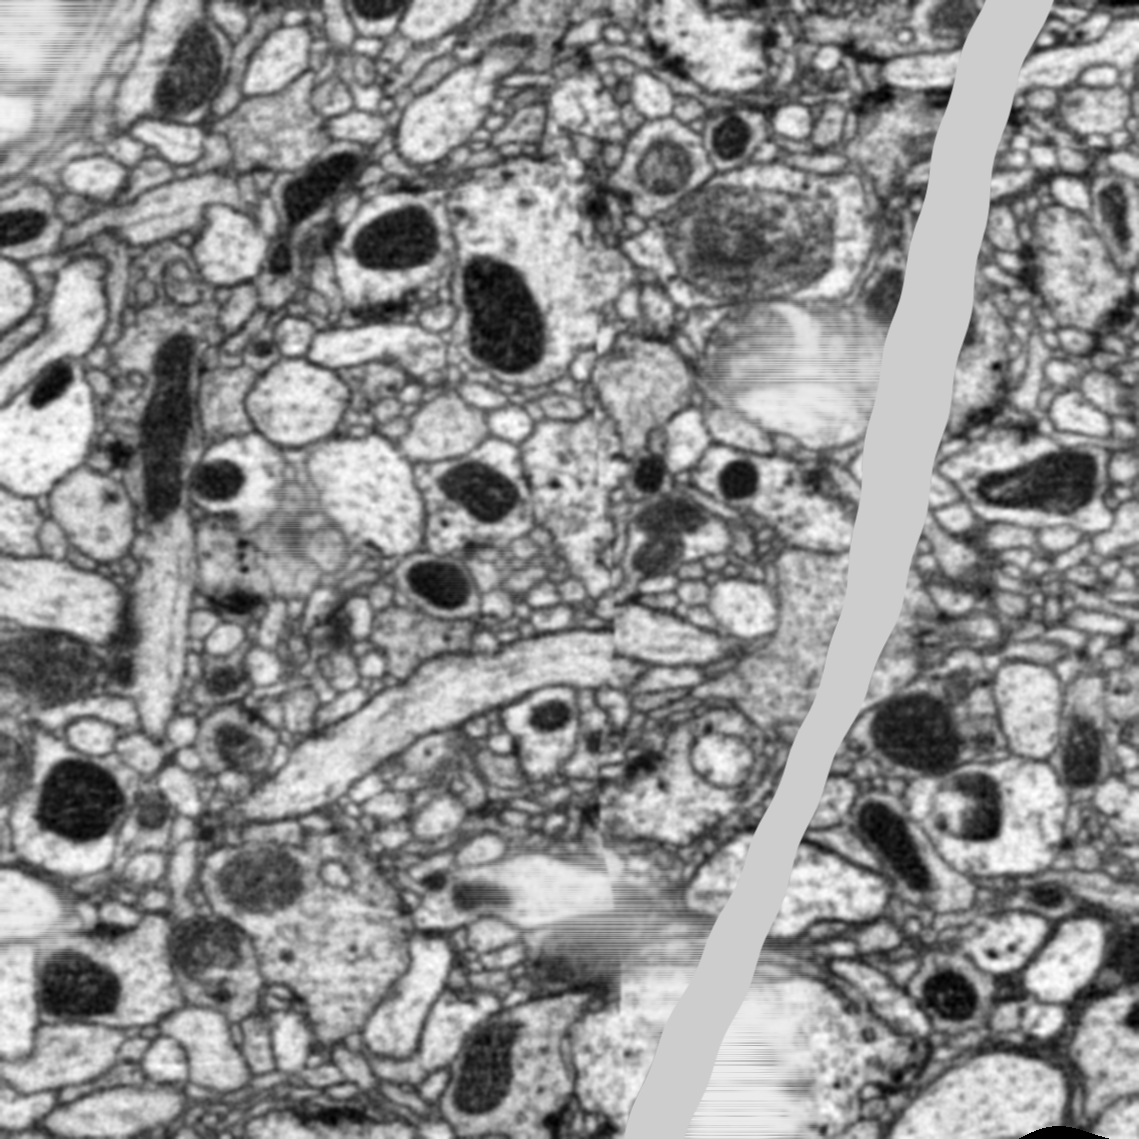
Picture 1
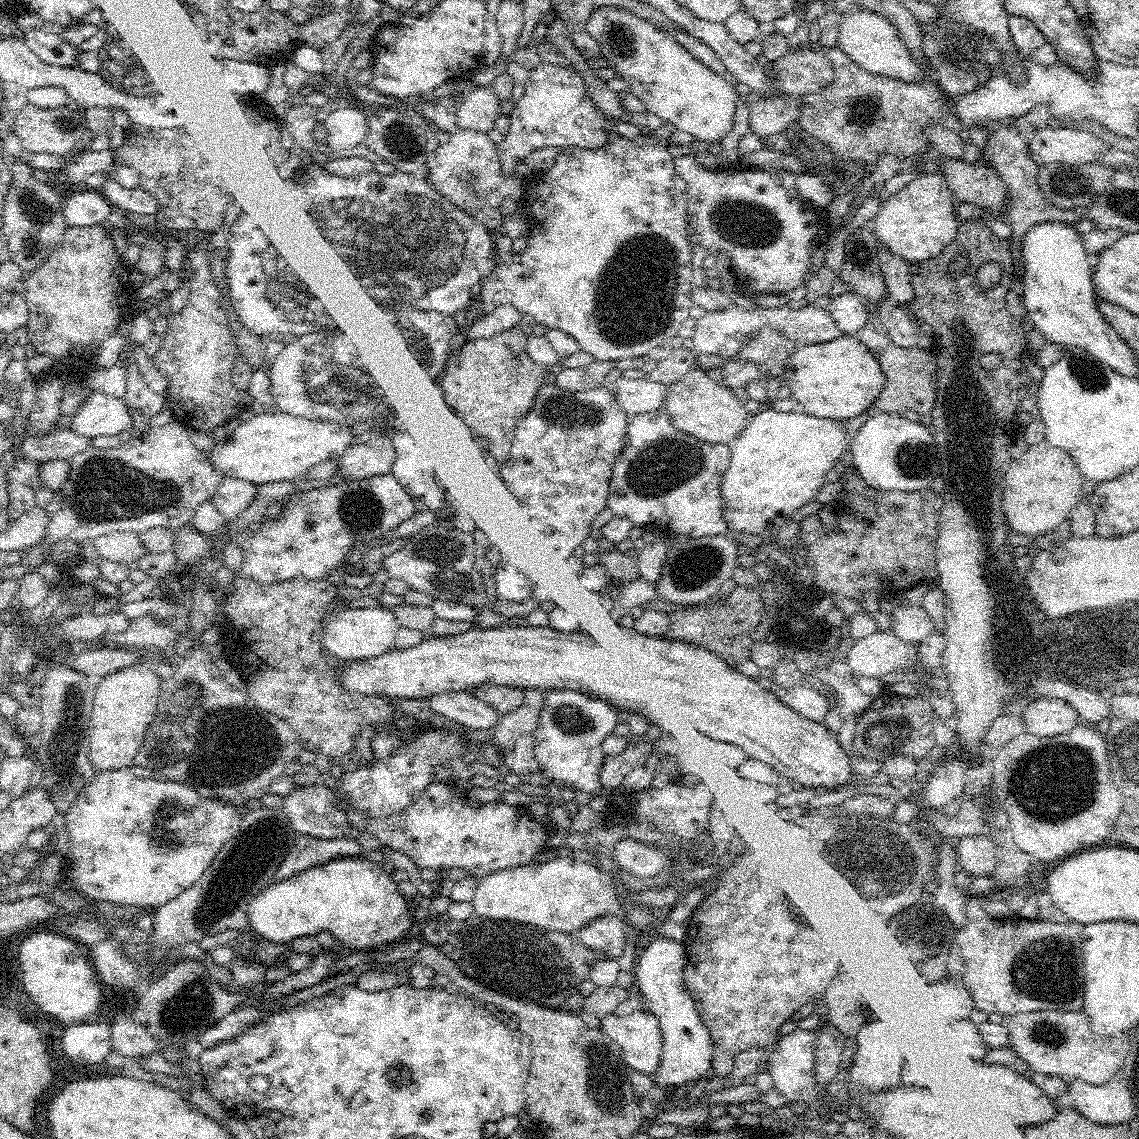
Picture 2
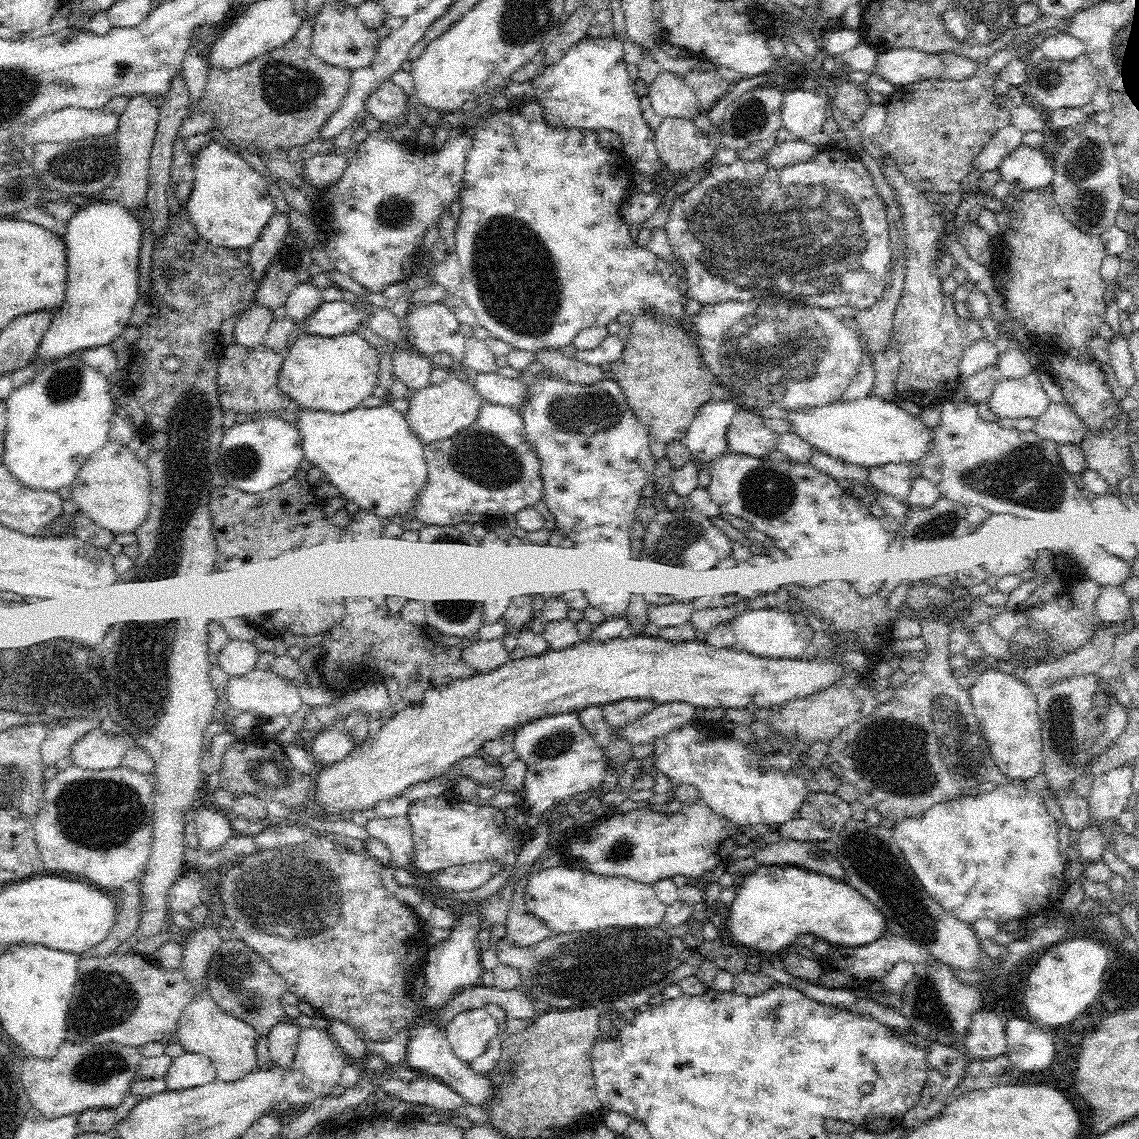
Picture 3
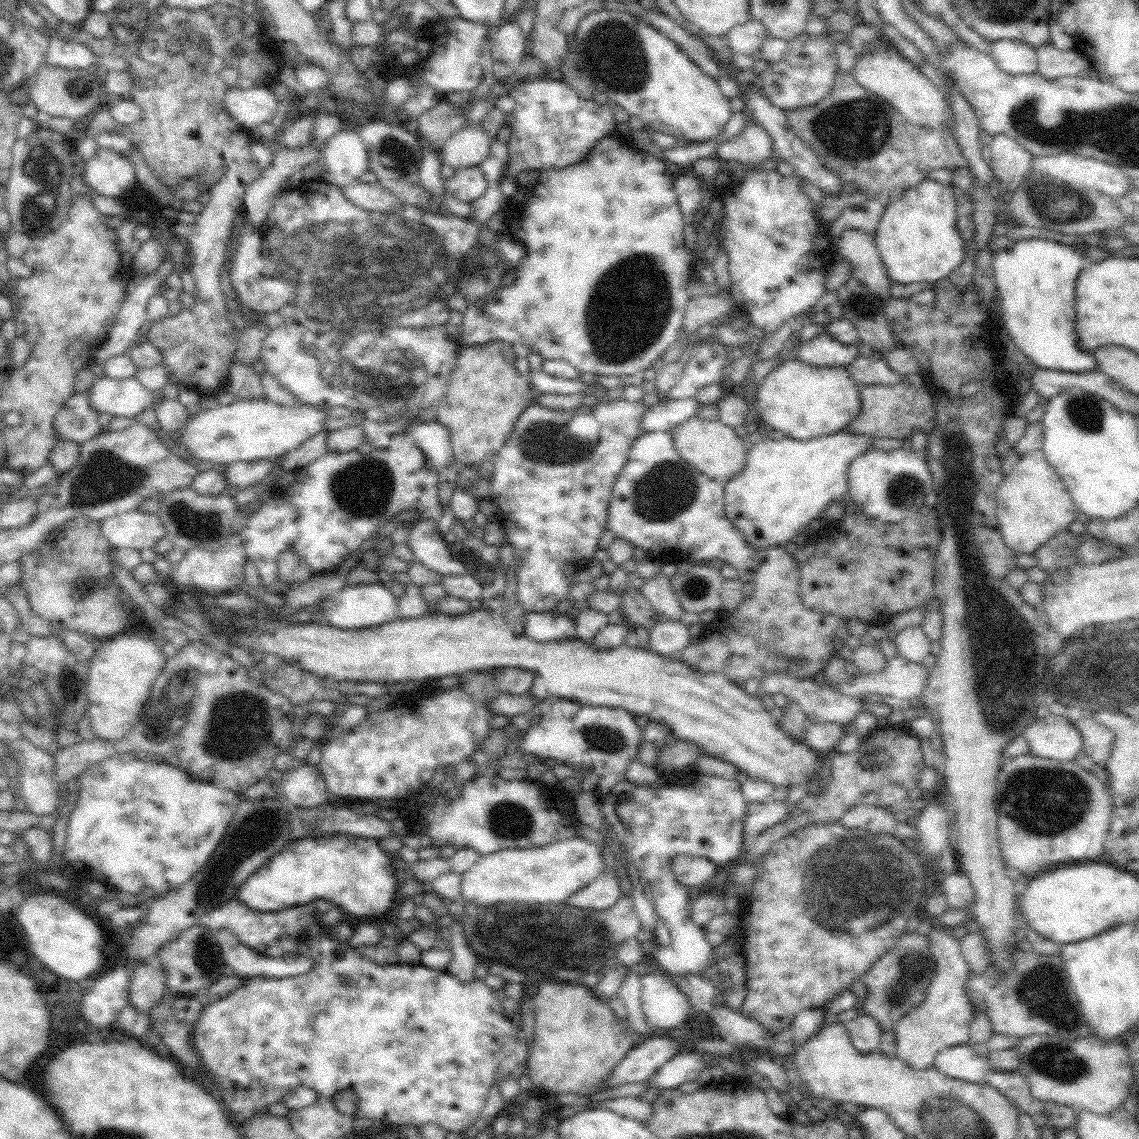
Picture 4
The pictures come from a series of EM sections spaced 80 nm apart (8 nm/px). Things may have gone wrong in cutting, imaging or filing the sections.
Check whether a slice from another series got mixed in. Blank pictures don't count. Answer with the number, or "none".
none

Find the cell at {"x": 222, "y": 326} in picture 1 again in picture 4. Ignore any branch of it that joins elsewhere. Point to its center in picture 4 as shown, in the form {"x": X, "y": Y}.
{"x": 858, "y": 248}

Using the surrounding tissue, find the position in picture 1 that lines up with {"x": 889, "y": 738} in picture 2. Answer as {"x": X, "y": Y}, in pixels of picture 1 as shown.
{"x": 243, "y": 754}

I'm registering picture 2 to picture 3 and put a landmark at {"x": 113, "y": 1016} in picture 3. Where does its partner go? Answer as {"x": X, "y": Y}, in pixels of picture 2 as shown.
{"x": 1040, "y": 984}

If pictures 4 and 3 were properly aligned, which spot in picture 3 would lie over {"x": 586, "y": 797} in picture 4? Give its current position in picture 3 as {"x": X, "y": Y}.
{"x": 545, "y": 832}

